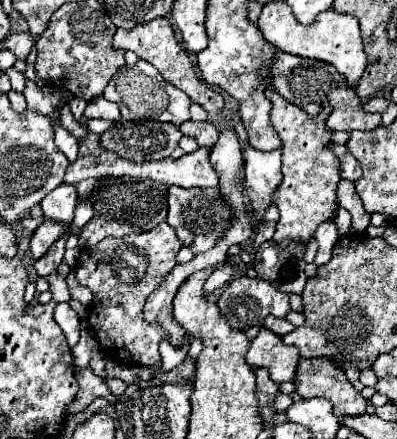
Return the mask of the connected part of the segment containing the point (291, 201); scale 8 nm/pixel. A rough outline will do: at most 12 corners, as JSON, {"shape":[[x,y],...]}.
{"shape":[[280,93],[270,123],[284,181],[274,241],[304,243],[336,217],[340,167],[326,127]]}

